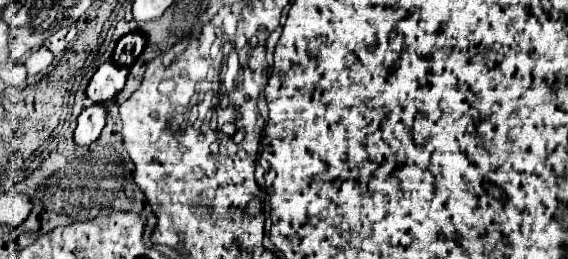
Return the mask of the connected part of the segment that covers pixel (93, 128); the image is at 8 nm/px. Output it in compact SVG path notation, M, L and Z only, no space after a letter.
M93 104L89 108L85 108L79 118L77 118L77 128L75 128L75 142L79 146L89 146L93 144L101 130L105 128L105 120L107 120L107 108L105 104Z

